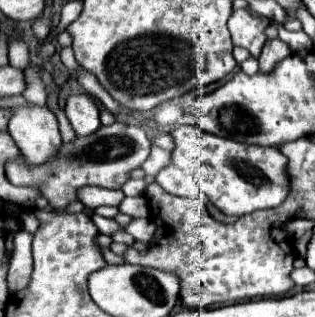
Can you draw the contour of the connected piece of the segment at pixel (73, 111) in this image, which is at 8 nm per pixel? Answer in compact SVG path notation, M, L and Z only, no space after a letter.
M88 94L68 96L64 112L66 112L66 116L68 116L68 120L78 136L88 136L94 130L98 130L98 126L100 126L98 108Z

